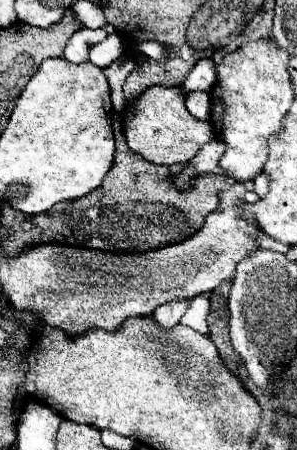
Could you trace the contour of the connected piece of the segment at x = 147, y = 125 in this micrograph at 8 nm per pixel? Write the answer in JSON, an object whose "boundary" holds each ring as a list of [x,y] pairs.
{"boundary":[[[149,87],[141,93],[141,97],[125,109],[123,115],[123,133],[127,145],[157,165],[175,165],[189,161],[205,143],[209,143],[213,135],[213,127],[207,121],[195,119],[185,109],[185,93],[177,91],[177,87]]]}

